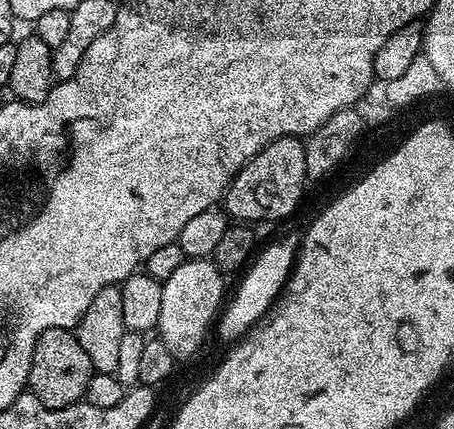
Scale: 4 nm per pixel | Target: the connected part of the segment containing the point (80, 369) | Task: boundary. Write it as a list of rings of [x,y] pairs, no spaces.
[[[53,327],[39,335],[34,346],[28,391],[48,409],[64,409],[85,400],[88,381],[95,373],[77,334],[69,327]]]

